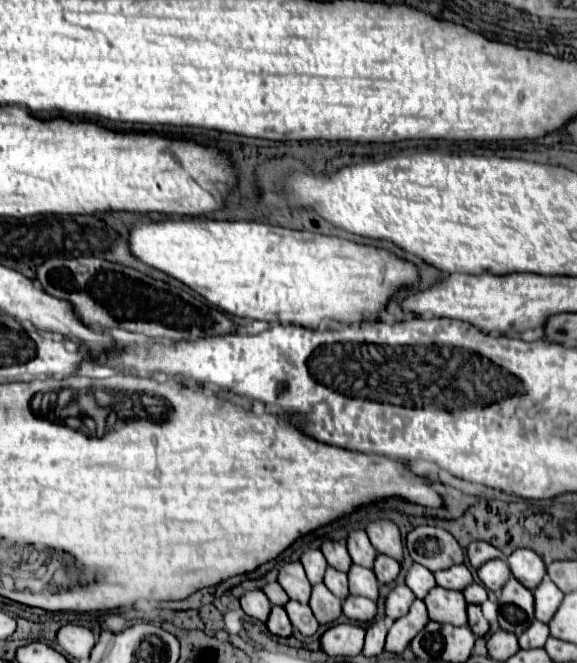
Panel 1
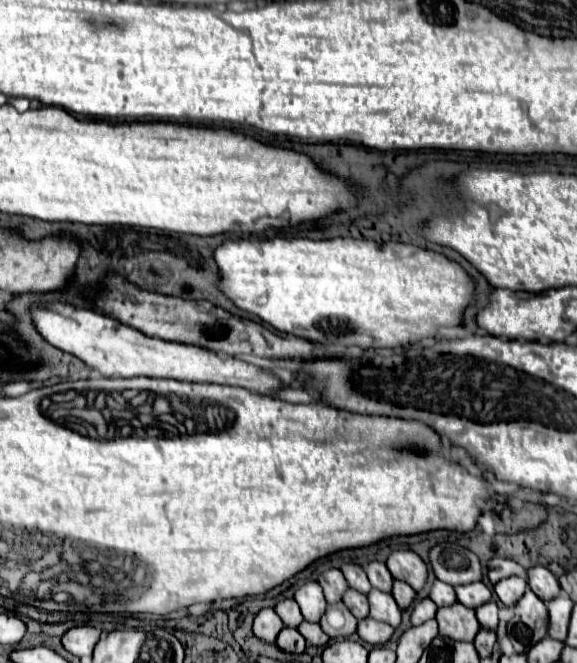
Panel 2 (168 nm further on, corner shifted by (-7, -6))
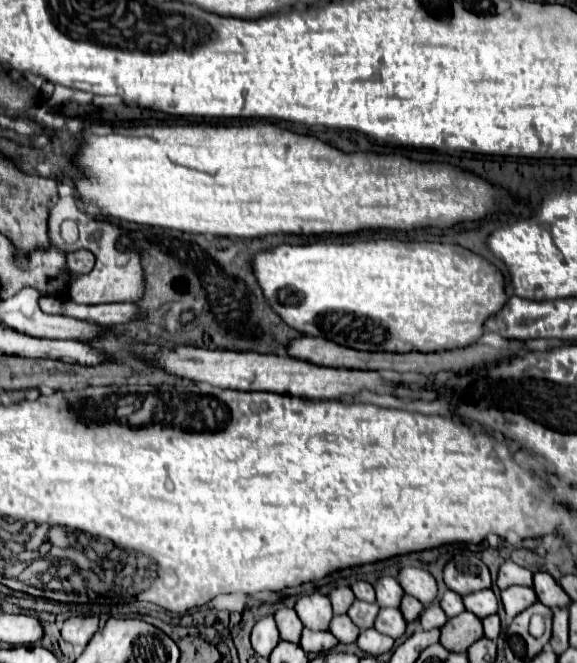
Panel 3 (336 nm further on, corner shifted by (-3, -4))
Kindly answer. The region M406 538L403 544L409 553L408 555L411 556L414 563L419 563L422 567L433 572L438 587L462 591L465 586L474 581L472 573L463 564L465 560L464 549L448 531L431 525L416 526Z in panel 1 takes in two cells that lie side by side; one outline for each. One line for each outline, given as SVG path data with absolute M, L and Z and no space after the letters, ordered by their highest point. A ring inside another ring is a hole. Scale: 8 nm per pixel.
M431 525L416 526L403 542L414 563L429 571L448 569L463 564L465 551L455 537L443 528Z
M465 564L452 565L448 569L434 571L433 575L438 587L462 591L465 586L473 582L471 572Z

